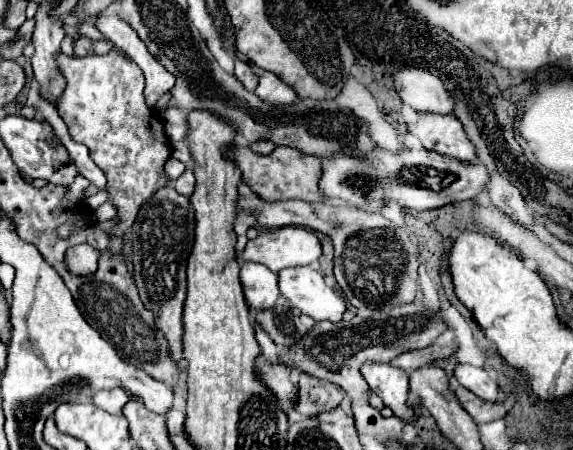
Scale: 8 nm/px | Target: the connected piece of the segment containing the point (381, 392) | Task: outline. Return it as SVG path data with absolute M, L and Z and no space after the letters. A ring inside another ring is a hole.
M368 362L368 366L362 366L362 374L370 390L382 398L384 406L392 408L396 418L406 424L414 424L418 420L418 414L408 406L408 376L404 370L390 364Z

